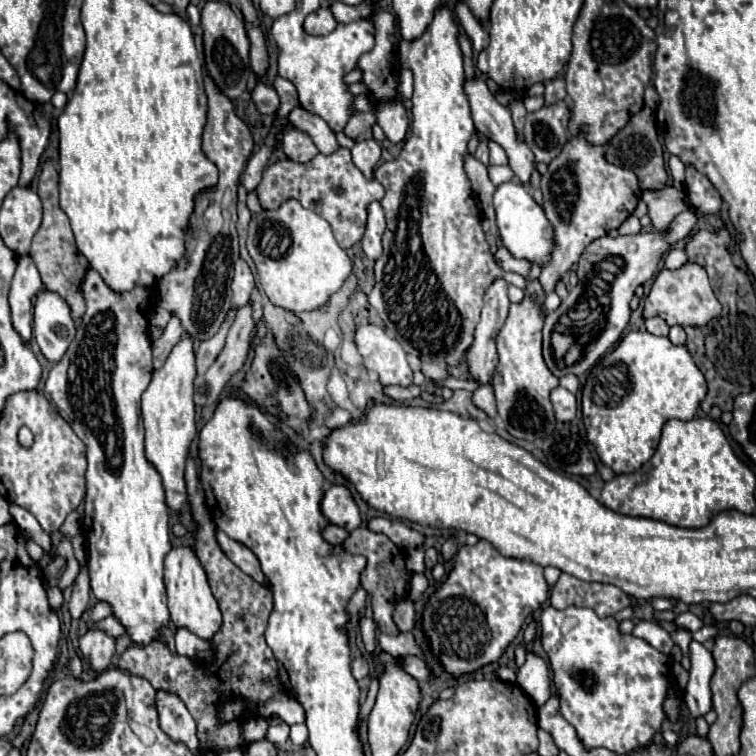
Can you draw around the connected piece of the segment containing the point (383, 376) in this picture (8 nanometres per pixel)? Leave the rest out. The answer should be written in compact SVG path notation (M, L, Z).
M361 325L355 331L355 343L365 359L365 367L379 375L381 385L409 387L413 371L403 347L377 325Z

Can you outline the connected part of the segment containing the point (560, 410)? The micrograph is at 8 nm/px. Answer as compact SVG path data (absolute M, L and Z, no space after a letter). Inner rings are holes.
M555 387L551 393L551 403L557 421L573 421L577 415L577 399L565 387Z

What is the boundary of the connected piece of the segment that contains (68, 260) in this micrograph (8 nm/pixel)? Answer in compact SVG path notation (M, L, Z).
M45 161L45 165L41 169L39 197L43 201L43 223L41 223L39 231L33 237L31 259L35 261L35 265L37 265L39 273L41 273L43 287L49 289L49 291L59 293L61 297L65 297L69 301L69 305L71 305L73 319L79 321L83 317L83 313L85 313L85 303L83 303L83 297L81 297L81 279L83 279L85 271L89 269L89 263L77 251L69 217L59 207L59 171L57 171L53 161Z

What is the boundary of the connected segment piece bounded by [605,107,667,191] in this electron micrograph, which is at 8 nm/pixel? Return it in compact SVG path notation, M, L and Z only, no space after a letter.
M643 107L639 113L635 113L629 123L609 141L605 149L605 159L617 167L629 169L639 177L641 189L657 191L663 189L667 183L667 173L663 167L663 149L657 139L657 129L655 129L655 115L653 109Z

